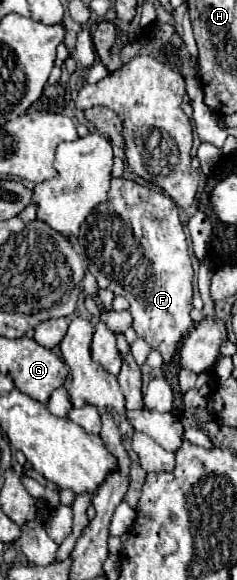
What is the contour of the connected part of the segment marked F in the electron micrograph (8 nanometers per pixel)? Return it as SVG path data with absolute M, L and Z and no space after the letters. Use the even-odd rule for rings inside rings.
M113 177L107 201L97 205L81 225L77 247L85 251L99 289L111 289L131 303L129 311L137 337L159 351L163 359L171 359L179 341L195 329L189 315L193 309L193 267L171 197L131 179Z

